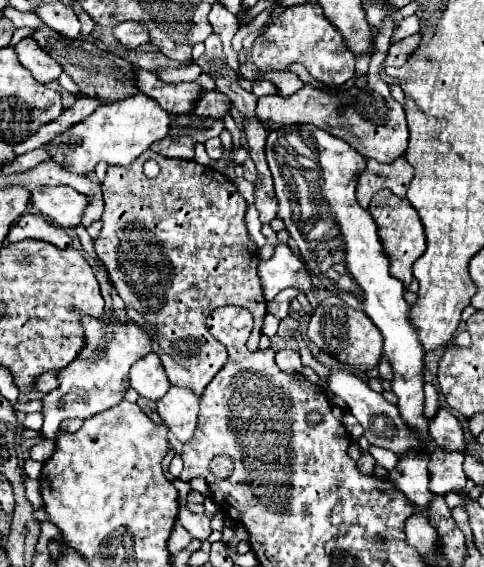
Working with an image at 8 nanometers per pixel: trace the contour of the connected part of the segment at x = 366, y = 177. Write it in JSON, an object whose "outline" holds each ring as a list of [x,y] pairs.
{"outline":[[[396,159],[396,163],[390,165],[368,161],[364,173],[358,179],[358,189],[356,189],[360,207],[368,209],[370,199],[382,189],[392,191],[396,197],[406,197],[412,177],[414,177],[414,167],[406,159]]]}

